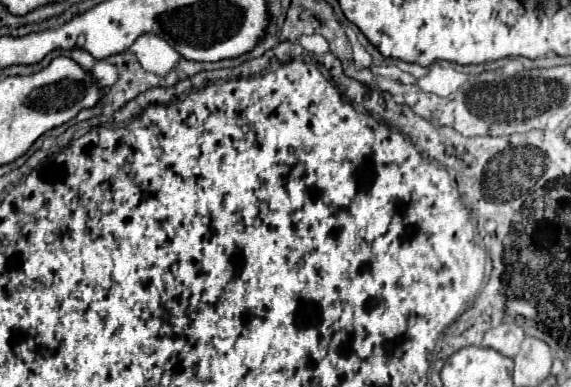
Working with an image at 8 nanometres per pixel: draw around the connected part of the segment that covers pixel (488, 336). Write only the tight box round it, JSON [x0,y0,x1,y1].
[482,322,526,358]

